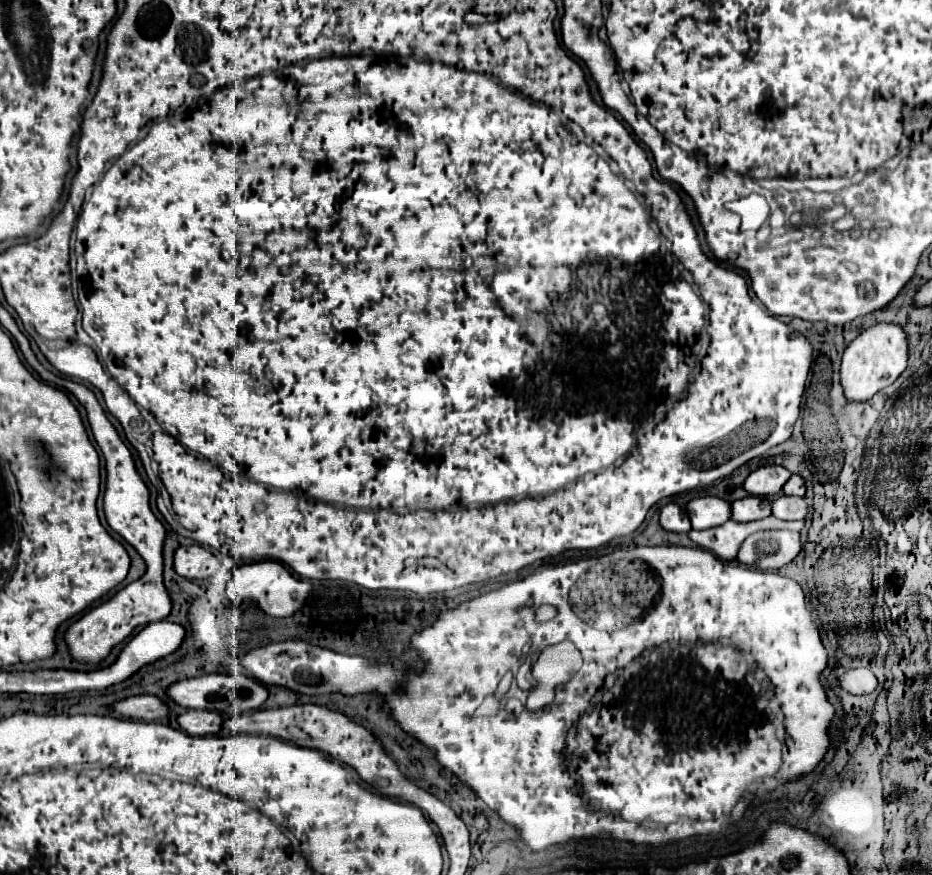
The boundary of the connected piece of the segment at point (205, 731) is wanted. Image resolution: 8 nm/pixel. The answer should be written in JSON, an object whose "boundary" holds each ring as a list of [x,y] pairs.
{"boundary":[[[185,711],[177,717],[177,723],[189,735],[217,735],[223,731],[225,717],[215,711]]]}

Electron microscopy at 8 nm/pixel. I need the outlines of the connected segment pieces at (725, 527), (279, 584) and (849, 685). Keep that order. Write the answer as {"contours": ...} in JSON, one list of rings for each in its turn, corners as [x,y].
{"contours":[[[[767,517],[761,521],[751,523],[737,523],[727,521],[719,527],[707,529],[707,531],[691,531],[689,537],[699,547],[713,551],[721,559],[735,559],[739,553],[741,543],[755,531],[767,531],[767,529],[791,529],[791,531],[803,531],[805,521],[781,521],[775,517]]],[[[271,559],[251,563],[251,565],[239,565],[235,569],[231,581],[227,583],[227,595],[229,595],[233,605],[239,607],[245,599],[251,597],[271,617],[291,617],[291,615],[295,615],[297,611],[303,609],[311,591],[313,591],[313,585],[309,581],[295,579],[281,563],[271,561]]],[[[851,669],[841,675],[841,687],[855,695],[871,693],[877,689],[877,677],[869,669]]]]}

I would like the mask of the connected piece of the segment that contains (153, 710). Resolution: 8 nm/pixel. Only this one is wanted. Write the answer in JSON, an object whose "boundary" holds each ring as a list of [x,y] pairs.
{"boundary":[[[137,695],[113,705],[117,713],[137,721],[161,721],[169,717],[169,707],[153,695]]]}

